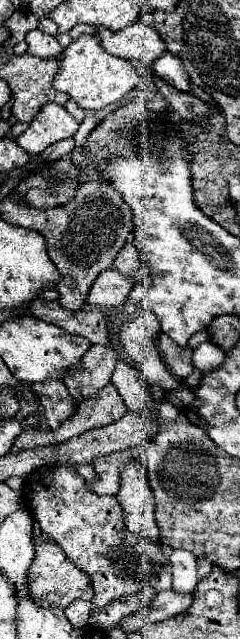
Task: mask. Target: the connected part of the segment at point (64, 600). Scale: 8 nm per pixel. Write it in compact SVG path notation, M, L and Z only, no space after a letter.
M43 535L43 541L37 543L35 537L35 549L37 555L29 567L29 589L31 589L31 599L39 605L39 607L67 607L73 599L83 599L89 601L93 597L93 589L91 589L91 581L87 579L87 575L75 567L67 555L63 553L61 547L55 547L55 543Z

